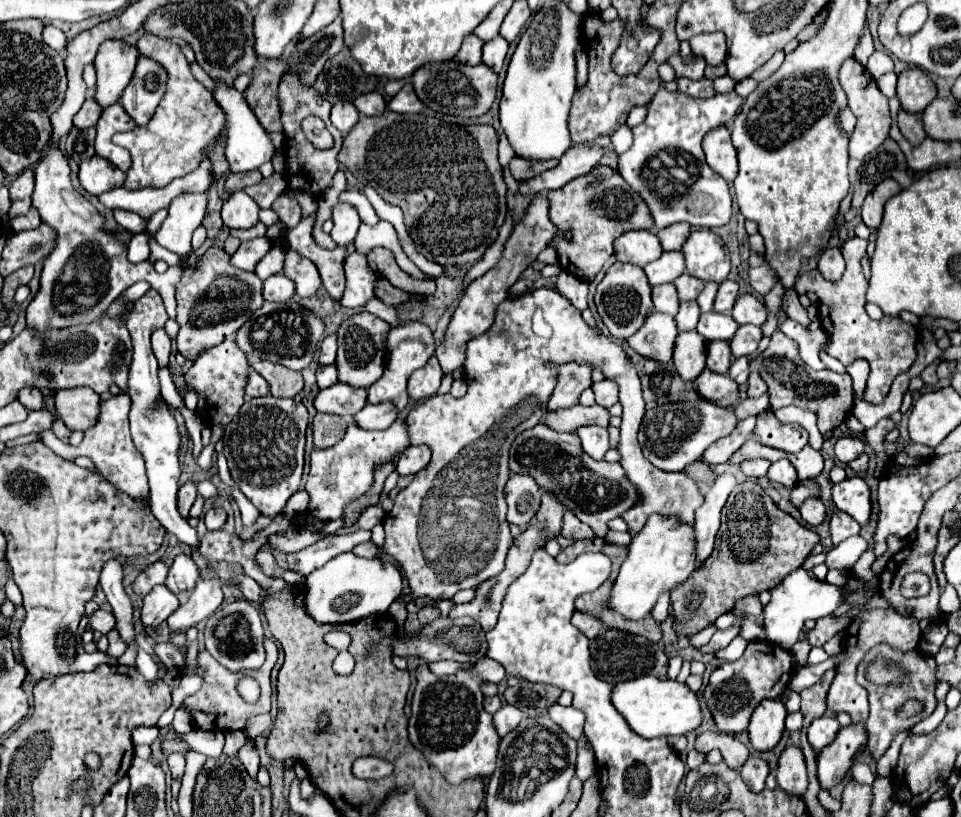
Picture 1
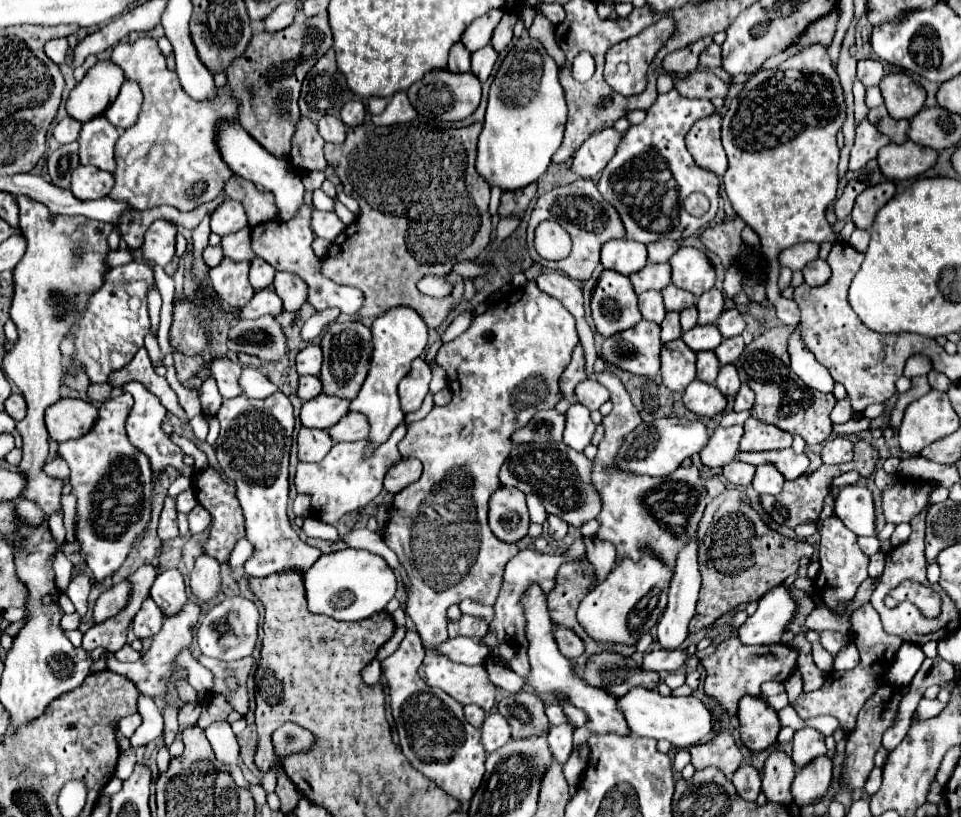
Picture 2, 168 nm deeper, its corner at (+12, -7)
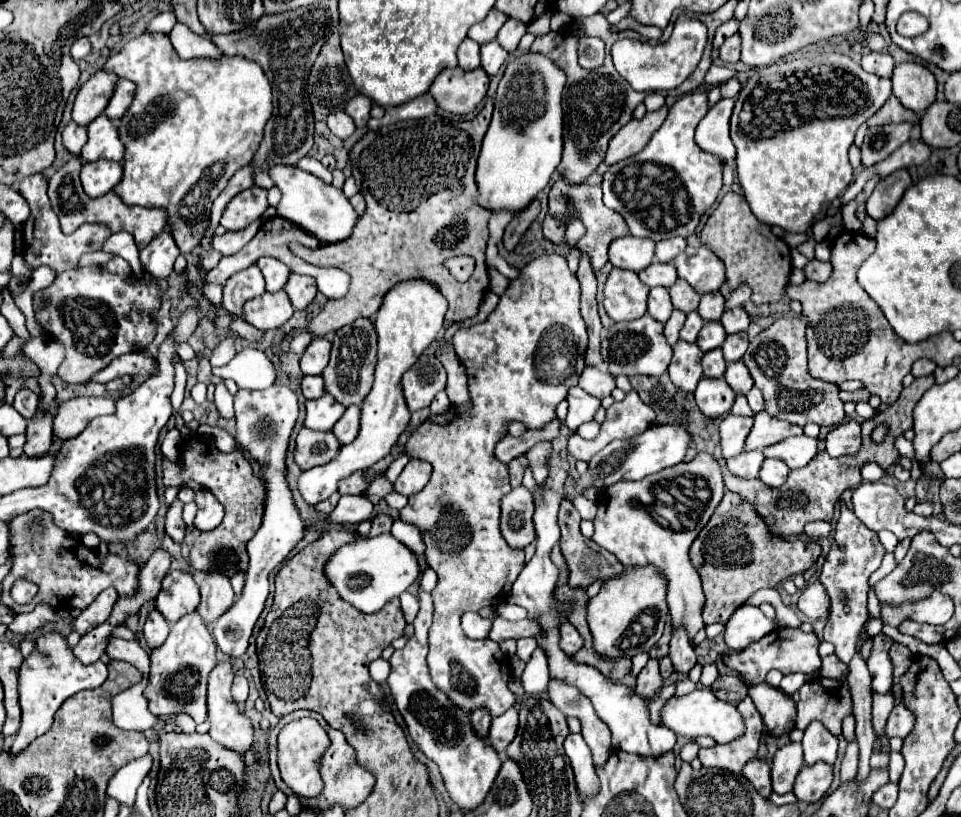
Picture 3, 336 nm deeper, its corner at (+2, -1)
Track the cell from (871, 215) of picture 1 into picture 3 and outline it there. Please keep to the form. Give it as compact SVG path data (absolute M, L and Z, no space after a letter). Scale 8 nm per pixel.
M907 169L895 171L885 179L881 179L875 191L871 193L871 197L867 199L867 215L873 217L875 221L881 221L883 217L887 217L895 209L895 205L899 203L899 199L903 197L909 185L911 185L911 177Z

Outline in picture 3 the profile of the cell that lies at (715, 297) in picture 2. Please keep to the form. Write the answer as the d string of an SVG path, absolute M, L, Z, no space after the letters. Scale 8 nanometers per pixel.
M721 291L705 293L701 297L701 303L699 303L697 311L705 321L719 321L723 311L725 311L725 297L721 295Z

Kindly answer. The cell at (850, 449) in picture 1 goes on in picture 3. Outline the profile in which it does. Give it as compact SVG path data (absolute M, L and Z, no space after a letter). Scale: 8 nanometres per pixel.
M849 421L833 427L825 439L825 445L831 457L857 453L861 447L861 425L855 421Z

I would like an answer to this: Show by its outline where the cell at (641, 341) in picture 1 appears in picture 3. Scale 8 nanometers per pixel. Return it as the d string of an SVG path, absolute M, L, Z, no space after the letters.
M649 313L635 321L613 323L609 329L603 331L601 353L607 363L611 375L663 375L671 363L673 347L667 343L663 335L663 323L653 319Z

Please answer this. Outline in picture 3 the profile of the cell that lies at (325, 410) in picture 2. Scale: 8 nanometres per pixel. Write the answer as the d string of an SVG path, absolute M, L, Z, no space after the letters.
M325 393L319 399L307 401L305 427L315 431L331 431L343 413L345 413L345 405L341 405L339 401L335 401L335 397Z

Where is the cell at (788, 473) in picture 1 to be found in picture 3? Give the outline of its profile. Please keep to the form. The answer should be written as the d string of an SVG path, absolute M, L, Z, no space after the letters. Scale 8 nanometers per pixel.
M765 459L761 465L759 479L769 487L781 487L787 479L789 467L781 459Z

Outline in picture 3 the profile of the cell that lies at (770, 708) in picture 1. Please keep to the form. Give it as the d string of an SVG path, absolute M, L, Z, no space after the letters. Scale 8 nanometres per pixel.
M759 683L749 687L749 697L773 737L781 737L795 727L795 701L781 689Z

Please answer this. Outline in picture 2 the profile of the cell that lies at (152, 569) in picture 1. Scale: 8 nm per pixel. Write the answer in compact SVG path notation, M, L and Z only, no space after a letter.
M127 579L113 585L105 593L101 593L93 605L93 623L101 623L101 621L117 615L127 605L129 593L131 593L131 583Z

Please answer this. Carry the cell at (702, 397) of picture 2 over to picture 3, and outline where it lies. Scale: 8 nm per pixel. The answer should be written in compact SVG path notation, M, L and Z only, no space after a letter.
M703 377L695 389L695 401L705 417L721 417L731 411L735 401L735 391L725 379Z

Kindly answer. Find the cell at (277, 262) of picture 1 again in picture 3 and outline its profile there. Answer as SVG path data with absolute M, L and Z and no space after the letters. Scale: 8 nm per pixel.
M261 257L257 261L257 265L259 265L259 269L261 269L261 273L263 273L265 281L267 281L267 291L283 289L283 285L287 283L291 271L281 261L271 259L271 257Z

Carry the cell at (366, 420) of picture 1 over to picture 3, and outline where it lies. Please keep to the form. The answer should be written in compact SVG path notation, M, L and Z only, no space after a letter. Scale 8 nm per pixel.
M351 405L351 407L347 407L347 411L343 413L343 417L335 423L333 433L335 433L335 437L337 437L343 445L355 441L355 437L357 437L357 433L359 433L359 419L361 419L361 409L359 409L359 405Z

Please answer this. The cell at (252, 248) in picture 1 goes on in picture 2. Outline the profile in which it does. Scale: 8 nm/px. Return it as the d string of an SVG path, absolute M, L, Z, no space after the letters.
M223 259L221 265L211 269L209 279L219 299L217 305L223 313L241 309L255 295L255 289L247 279L249 265L251 265L249 261L235 263L231 259Z

